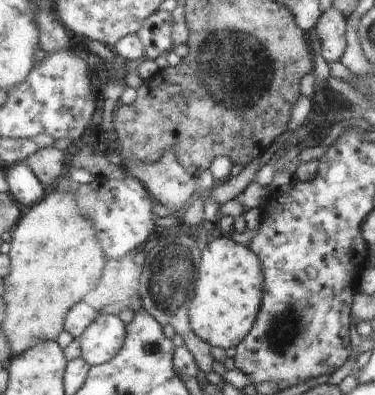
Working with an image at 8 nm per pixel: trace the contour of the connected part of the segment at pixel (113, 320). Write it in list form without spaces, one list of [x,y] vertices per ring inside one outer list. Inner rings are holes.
[[[115,313],[99,314],[79,337],[80,357],[90,367],[106,363],[120,351],[124,338],[124,323]]]

